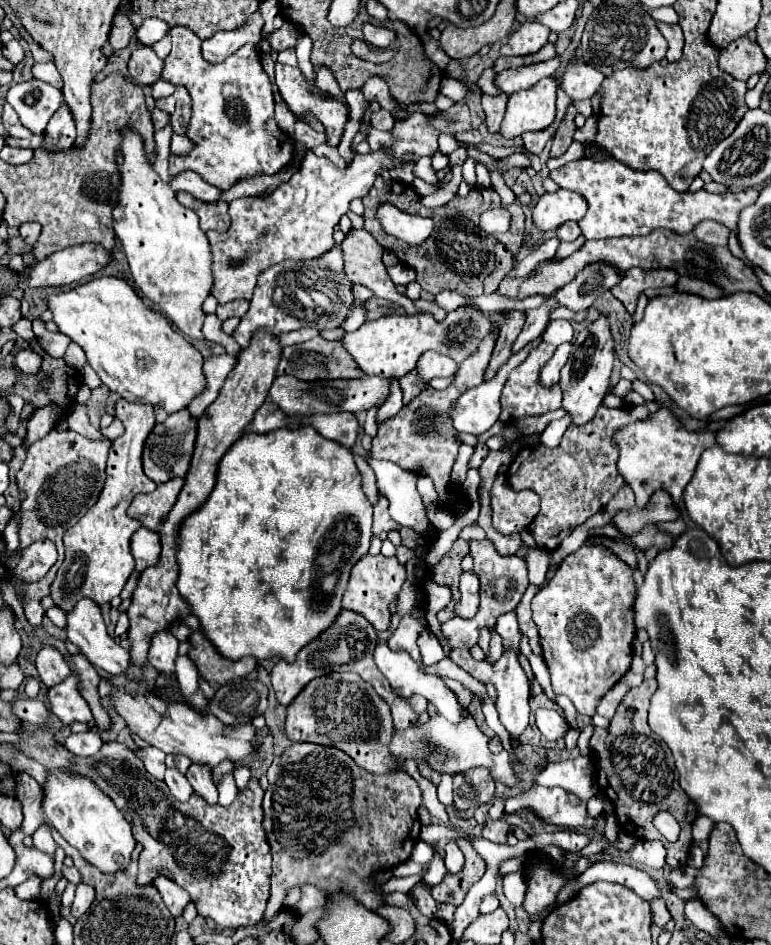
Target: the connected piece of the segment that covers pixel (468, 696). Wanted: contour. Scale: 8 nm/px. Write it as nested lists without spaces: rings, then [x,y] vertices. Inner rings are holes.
[[[443,677],[446,686],[453,690],[462,706],[468,707],[474,697],[474,694],[460,682]]]

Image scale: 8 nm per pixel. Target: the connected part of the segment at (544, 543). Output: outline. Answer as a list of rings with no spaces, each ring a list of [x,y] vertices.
[[[599,408],[595,418],[585,426],[569,426],[557,448],[537,444],[517,452],[509,466],[507,482],[516,492],[533,490],[541,498],[541,508],[529,524],[529,532],[539,548],[555,550],[575,526],[581,526],[587,518],[601,512],[623,486],[625,480],[617,470],[617,446],[613,446],[613,434],[621,430],[621,426],[629,426],[641,418],[649,418],[647,408]]]

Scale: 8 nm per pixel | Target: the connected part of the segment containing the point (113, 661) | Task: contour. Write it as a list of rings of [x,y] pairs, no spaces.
[[[83,598],[77,602],[77,606],[67,614],[67,638],[79,648],[81,654],[85,654],[89,658],[91,664],[103,668],[105,672],[109,672],[111,676],[127,676],[129,680],[137,682],[137,684],[145,684],[147,682],[143,678],[133,678],[133,670],[131,670],[131,654],[129,650],[123,650],[113,638],[107,636],[107,628],[105,628],[105,622],[101,618],[101,608],[89,600],[89,598]]]

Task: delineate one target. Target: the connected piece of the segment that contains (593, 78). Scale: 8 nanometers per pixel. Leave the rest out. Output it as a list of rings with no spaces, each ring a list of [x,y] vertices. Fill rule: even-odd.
[[[577,58],[565,66],[561,88],[571,96],[571,100],[585,100],[599,90],[603,78],[605,76],[599,70]]]

